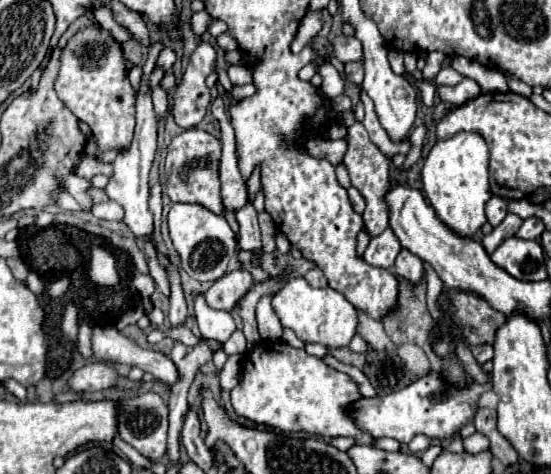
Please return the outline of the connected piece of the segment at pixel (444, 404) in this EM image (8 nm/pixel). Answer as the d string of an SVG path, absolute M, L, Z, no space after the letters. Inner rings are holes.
M426 374L410 386L388 394L386 398L360 398L348 404L346 412L362 432L372 434L374 438L388 436L402 444L408 444L416 434L426 434L428 438L448 438L456 434L456 430L472 420L476 400L482 392L482 384L468 384L464 390L456 390L454 386L444 384L436 374Z

